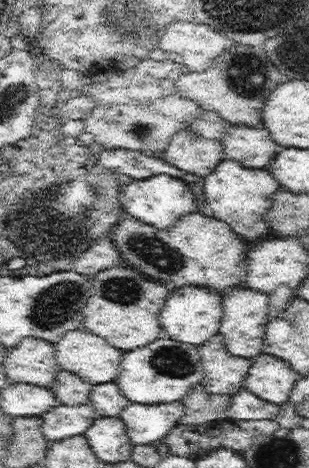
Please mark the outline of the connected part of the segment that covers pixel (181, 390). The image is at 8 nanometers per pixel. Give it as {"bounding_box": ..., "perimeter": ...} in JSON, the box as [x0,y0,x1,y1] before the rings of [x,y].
{"bounding_box":[116,335,204,405],"perimeter":[[[164,335],[148,345],[126,352],[122,371],[116,384],[131,402],[144,405],[160,405],[181,402],[204,380],[201,346],[176,341]]]}

